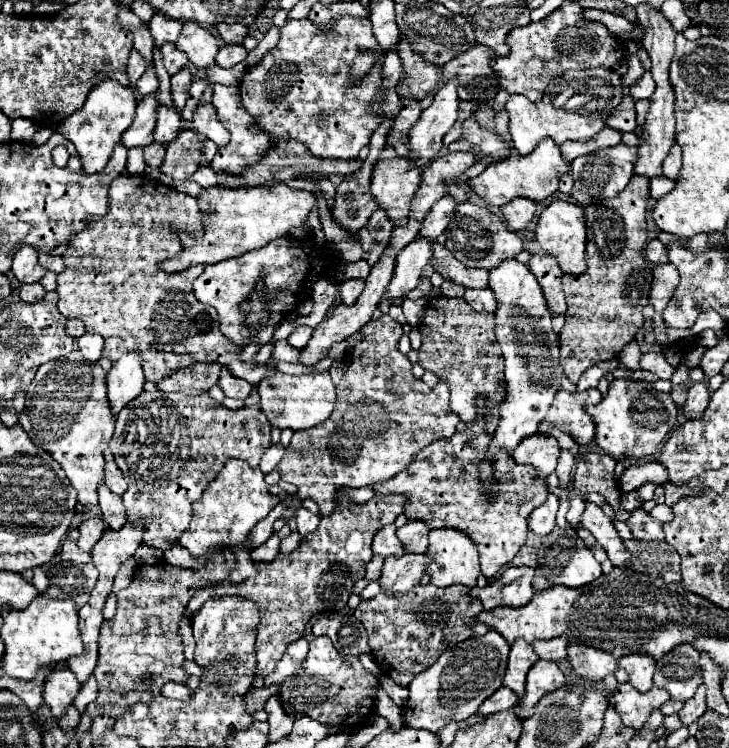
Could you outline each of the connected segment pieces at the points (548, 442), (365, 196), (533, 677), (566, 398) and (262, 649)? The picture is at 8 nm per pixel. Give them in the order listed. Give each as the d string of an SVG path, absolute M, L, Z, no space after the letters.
M536 433L534 437L528 437L526 441L522 441L522 445L518 445L518 449L514 451L514 461L518 461L518 465L534 465L534 469L538 471L538 477L548 477L550 473L556 471L556 461L560 455L560 445L554 437L546 437Z
M386 117L374 131L374 137L370 139L370 153L362 169L344 177L336 189L332 217L350 233L364 227L370 215L378 209L378 203L370 197L370 177L380 153L386 147L386 133L390 133L390 125L394 125L394 117Z
M536 661L534 667L530 669L528 673L528 679L526 679L526 695L520 699L522 703L522 709L518 711L518 717L520 719L526 719L534 713L534 707L536 703L546 695L546 693L552 693L554 689L566 685L566 677L564 673L558 669L556 663L552 661Z
M590 389L584 393L566 393L560 391L542 425L538 427L540 433L546 433L548 429L560 429L568 433L578 445L590 445L594 441L594 421L590 421L590 415L586 413L588 403L598 403L602 399L598 389Z
M386 495L372 497L364 505L356 503L340 503L334 507L330 517L322 517L320 527L302 537L300 545L288 557L276 557L270 563L256 563L258 575L242 581L240 585L232 585L228 581L218 583L214 587L200 589L188 603L186 615L192 617L196 607L206 603L212 597L212 589L216 597L222 595L238 595L254 601L260 607L260 623L256 629L256 677L266 677L274 671L276 663L286 653L292 641L298 641L304 633L306 623L312 615L322 611L338 611L344 609L352 587L358 579L364 577L366 565L372 559L372 537L374 533L394 523L394 519L402 513L404 497L402 495Z

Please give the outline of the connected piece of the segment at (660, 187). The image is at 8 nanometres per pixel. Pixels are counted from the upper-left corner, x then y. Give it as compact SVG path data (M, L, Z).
M655 177L650 181L650 196L653 199L659 199L663 195L669 193L675 187L675 182L664 177Z

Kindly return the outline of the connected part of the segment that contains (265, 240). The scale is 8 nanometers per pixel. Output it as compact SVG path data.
M276 183L274 187L208 187L202 189L198 195L198 207L200 211L216 211L216 217L204 225L202 237L192 237L178 233L184 245L184 251L176 255L174 259L166 261L162 269L166 273L182 271L190 265L198 263L218 263L222 259L244 255L246 251L260 249L268 245L270 241L284 237L294 227L308 227L308 215L316 205L316 197L310 191L294 189L284 183Z

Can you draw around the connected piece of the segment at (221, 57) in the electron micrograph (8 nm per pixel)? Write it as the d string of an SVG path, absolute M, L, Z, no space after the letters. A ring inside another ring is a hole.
M224 45L218 55L216 55L216 65L218 67L232 67L240 61L244 61L248 51L242 45Z

